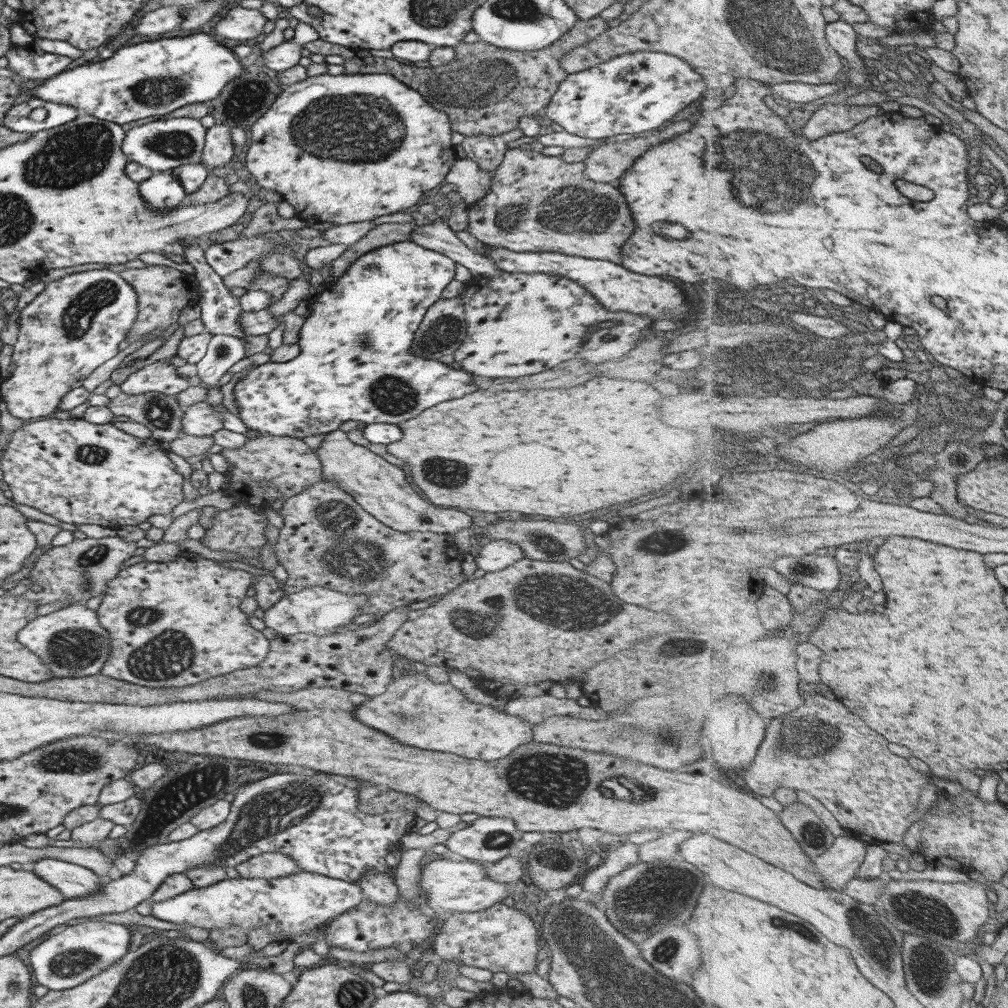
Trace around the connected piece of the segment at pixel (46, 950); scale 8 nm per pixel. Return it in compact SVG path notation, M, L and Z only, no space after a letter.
M85 919L81 923L59 928L29 951L33 980L49 991L75 987L123 957L127 953L128 944L129 931L121 924Z

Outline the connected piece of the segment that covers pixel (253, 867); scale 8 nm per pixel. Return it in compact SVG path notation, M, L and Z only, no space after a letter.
M263 852L234 866L237 871L237 878L281 878L299 871L297 864L277 852Z

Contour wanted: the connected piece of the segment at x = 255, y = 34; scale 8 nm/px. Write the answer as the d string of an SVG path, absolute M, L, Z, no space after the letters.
M232 7L215 24L216 36L233 40L249 41L262 37L265 18L258 9Z

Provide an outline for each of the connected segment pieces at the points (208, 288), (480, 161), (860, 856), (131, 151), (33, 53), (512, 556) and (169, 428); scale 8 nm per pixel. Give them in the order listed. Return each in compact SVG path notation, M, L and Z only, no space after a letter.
M191 237L188 239L180 239L183 245L183 259L187 262L193 269L195 269L194 278L198 283L198 298L196 303L198 304L199 310L199 320L201 320L201 325L205 326L205 332L211 333L212 335L227 335L233 336L233 338L238 338L242 343L245 342L245 336L247 334L243 333L241 325L239 325L239 314L242 310L239 306L238 297L231 295L228 288L225 288L221 277L217 276L211 268L206 264L204 260L204 252L195 244Z
M511 132L487 137L486 135L465 136L461 148L467 159L475 162L479 170L493 172L501 164L508 142L518 139Z
M851 834L836 837L824 853L813 857L817 870L825 876L827 886L838 891L857 876L859 867L865 861L868 846Z
M161 117L127 131L120 150L127 161L143 166L154 173L166 173L185 164L200 163L205 134L206 129L197 119Z
M32 43L9 48L4 56L8 62L6 68L29 80L45 80L59 74L67 69L73 58L44 52Z
M505 539L486 540L478 546L478 554L473 561L479 570L484 570L486 573L503 570L515 560L524 557L519 545Z
M114 383L105 390L104 395L109 398L110 403L106 407L113 413L113 416L125 416L129 421L146 426L151 431L150 439L156 440L161 449L166 449L166 444L181 433L181 416L183 416L184 408L180 407L174 395L165 396L165 394L145 392L145 394L129 396L129 394L123 394L120 386Z

